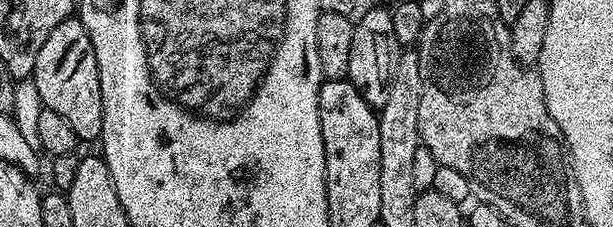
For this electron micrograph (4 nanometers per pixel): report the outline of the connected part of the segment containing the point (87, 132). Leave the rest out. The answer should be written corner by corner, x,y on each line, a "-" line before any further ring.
80,18
65,19
43,41
39,57
35,57
35,69
31,76
35,89
39,89
42,107
51,109
75,129
78,140
100,140
103,129
103,105
101,104
101,86
99,69
95,61
95,49
91,49
91,37
83,29

